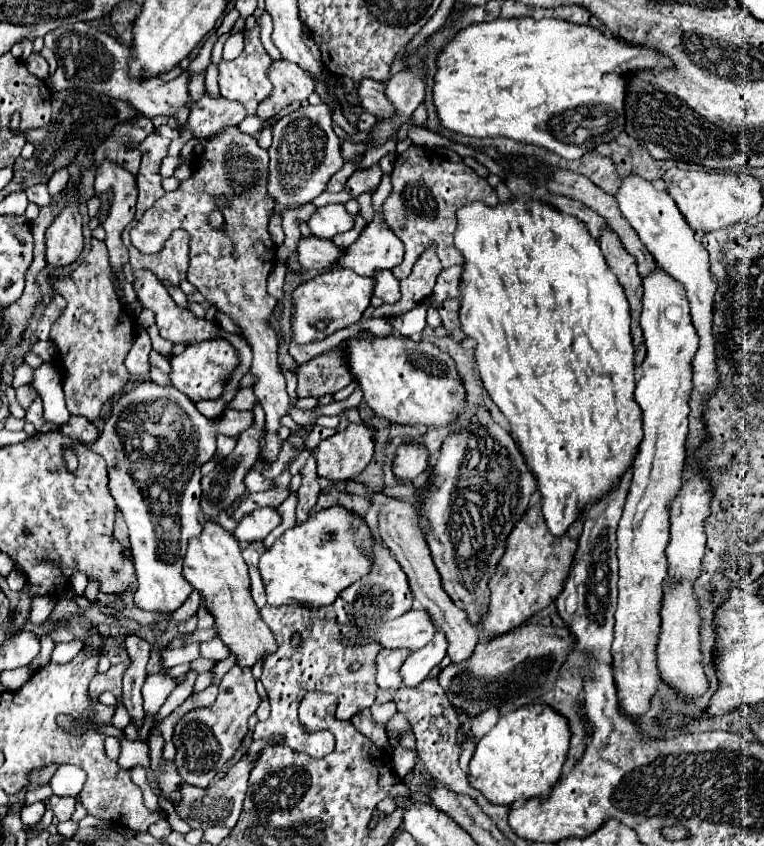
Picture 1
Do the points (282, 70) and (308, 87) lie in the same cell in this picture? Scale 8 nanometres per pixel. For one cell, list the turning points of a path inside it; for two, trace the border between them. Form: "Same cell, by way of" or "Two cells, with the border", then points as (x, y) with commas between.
Same cell, by way of (295, 80)

